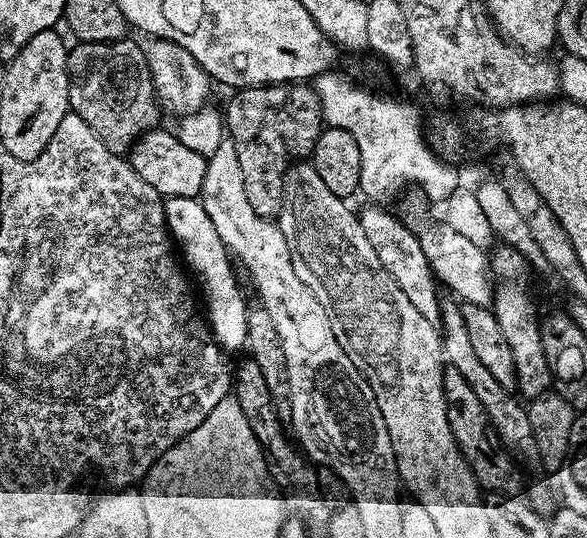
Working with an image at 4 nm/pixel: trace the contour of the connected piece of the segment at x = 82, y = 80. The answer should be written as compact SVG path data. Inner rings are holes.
M131 38L113 43L80 41L67 53L70 111L88 122L111 153L126 155L131 145L159 123L161 108L142 45Z

